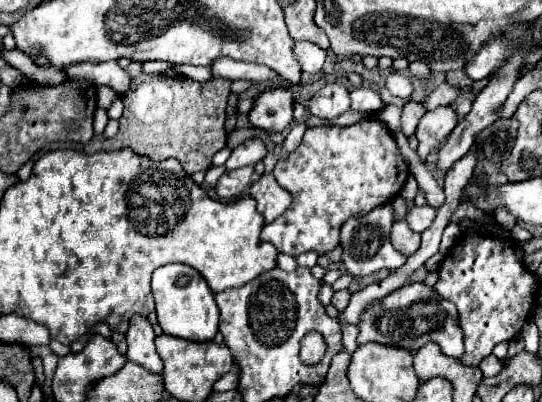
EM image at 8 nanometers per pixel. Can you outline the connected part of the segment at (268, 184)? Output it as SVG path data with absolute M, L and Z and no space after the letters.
M264 174L252 184L250 196L258 202L258 212L264 216L266 224L284 214L292 202L290 192L284 190L272 174Z

